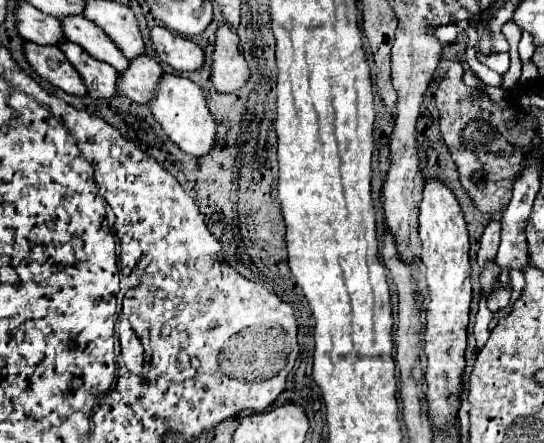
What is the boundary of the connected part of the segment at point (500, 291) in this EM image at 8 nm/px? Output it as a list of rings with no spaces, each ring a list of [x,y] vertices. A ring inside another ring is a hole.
[[[499,279],[496,281],[495,291],[489,295],[489,297],[484,298],[485,302],[489,309],[493,310],[493,312],[498,311],[506,307],[510,301],[512,294],[512,289],[504,286]]]

